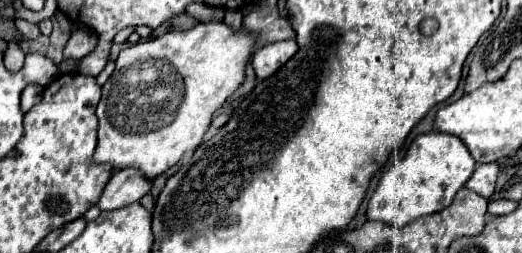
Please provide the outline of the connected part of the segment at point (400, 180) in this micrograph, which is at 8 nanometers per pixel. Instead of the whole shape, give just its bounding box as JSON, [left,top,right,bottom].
[368,133,476,227]

